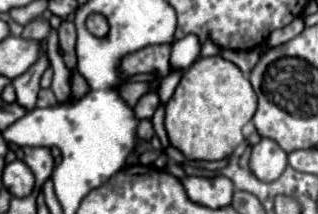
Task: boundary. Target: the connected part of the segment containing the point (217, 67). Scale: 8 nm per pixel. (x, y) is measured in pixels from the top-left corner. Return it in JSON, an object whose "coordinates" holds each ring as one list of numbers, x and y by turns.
{"coordinates":[[221,56,199,58,191,68,183,72,179,86,165,106,165,130,169,134,171,146,181,150,187,160,223,160,243,142,243,126,253,118,255,110,257,96,251,88,251,82,233,62]]}

